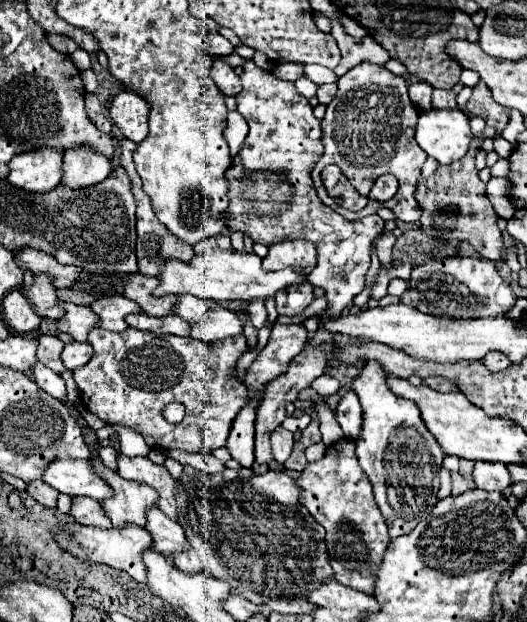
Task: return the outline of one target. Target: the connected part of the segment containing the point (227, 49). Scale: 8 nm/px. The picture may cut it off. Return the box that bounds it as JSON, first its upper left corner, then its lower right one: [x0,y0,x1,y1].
[204,32,234,58]

